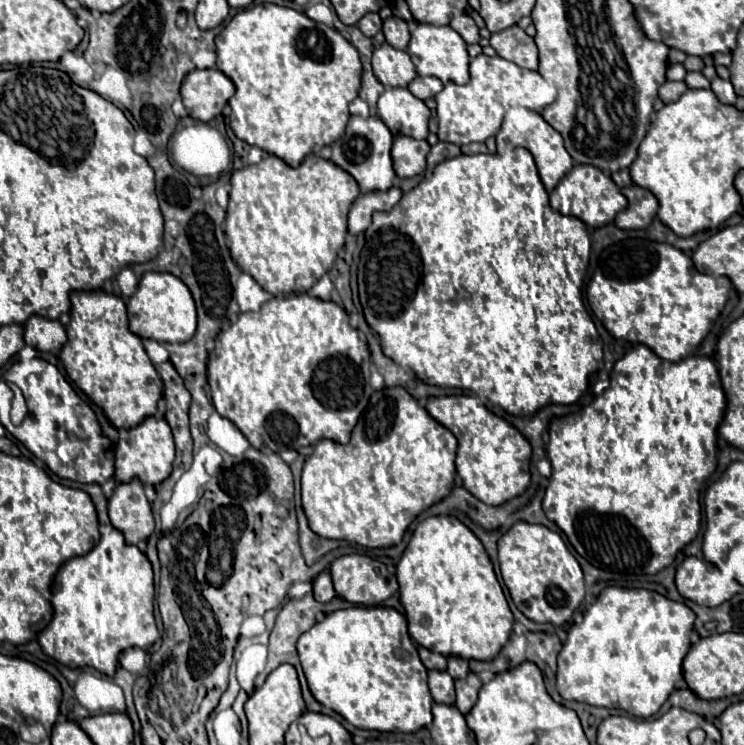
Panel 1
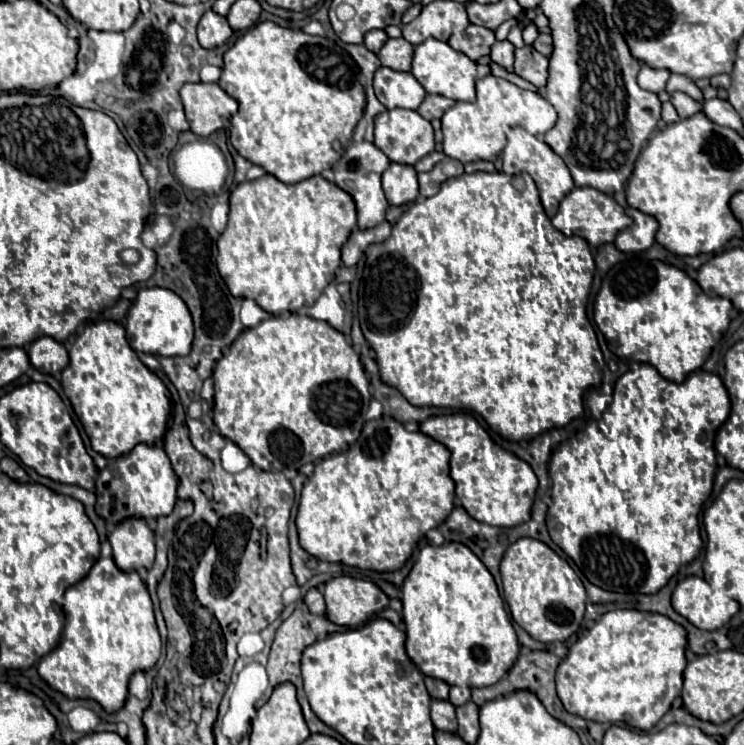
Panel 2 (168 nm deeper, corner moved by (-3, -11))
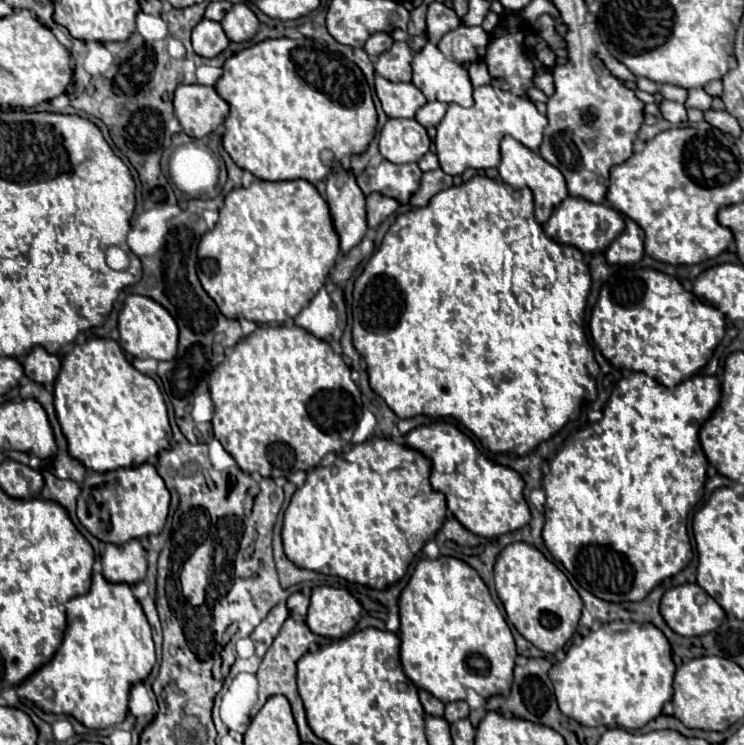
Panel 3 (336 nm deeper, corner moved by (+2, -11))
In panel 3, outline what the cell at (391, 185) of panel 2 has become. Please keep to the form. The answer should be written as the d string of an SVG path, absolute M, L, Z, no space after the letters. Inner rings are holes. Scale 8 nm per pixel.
M370 193L368 199L366 199L370 227L378 227L380 221L386 219L388 215L392 215L398 207L400 207L400 203L396 199L386 197L386 195L380 195L380 193Z

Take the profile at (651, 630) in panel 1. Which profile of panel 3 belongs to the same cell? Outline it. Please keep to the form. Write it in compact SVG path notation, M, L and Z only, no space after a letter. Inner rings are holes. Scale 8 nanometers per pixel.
M612 621L590 631L580 645L572 645L566 657L550 669L550 681L554 685L558 707L566 717L572 717L586 727L618 725L624 729L642 729L648 721L658 717L664 703L672 699L674 669L676 667L672 661L672 647L666 635L656 625L636 621Z

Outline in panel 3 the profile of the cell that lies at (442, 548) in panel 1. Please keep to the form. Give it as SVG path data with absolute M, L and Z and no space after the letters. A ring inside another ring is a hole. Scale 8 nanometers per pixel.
M438 557L420 559L408 585L400 595L400 661L404 673L414 681L416 687L426 689L440 701L466 699L466 691L474 689L482 697L504 693L512 683L512 669L516 659L516 645L506 619L490 597L490 591L482 577L462 559Z

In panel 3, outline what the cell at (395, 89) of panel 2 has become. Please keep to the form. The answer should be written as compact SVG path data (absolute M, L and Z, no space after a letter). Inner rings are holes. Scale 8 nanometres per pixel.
M376 75L374 87L388 117L414 117L414 113L426 103L422 91L412 83L394 83Z

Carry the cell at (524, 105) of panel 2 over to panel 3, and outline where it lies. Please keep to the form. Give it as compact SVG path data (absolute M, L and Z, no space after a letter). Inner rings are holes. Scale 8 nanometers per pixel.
M482 85L474 89L474 105L464 109L456 103L448 105L444 119L438 123L436 135L436 151L442 171L448 175L462 175L464 169L488 169L500 163L500 139L508 133L518 139L522 145L530 149L538 149L542 143L542 131L548 125L546 115L542 115L536 105L526 99L512 95L494 85Z

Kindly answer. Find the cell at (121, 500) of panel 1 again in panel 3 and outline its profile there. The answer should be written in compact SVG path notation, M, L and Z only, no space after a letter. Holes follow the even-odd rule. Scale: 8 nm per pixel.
M130 539L122 545L108 543L102 555L102 573L112 583L136 583L146 577L146 549L140 539Z

